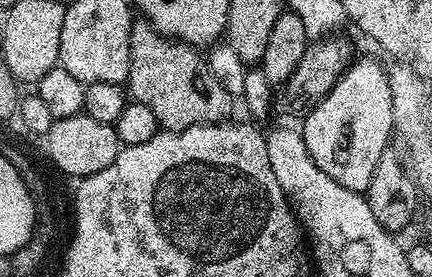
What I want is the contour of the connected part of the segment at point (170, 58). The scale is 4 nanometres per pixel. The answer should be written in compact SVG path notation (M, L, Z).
M147 18L135 20L130 29L130 69L126 80L126 91L135 102L146 105L154 113L157 124L166 131L185 131L203 123L223 123L232 111L234 97L214 77L208 68L205 56L190 43L183 43L175 37L157 31Z

